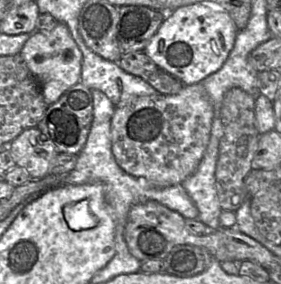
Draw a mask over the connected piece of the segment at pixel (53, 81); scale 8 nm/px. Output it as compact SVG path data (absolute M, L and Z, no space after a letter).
M58 22L51 31L37 30L32 33L19 54L39 83L48 105L55 103L65 91L80 82L83 54L64 23Z

